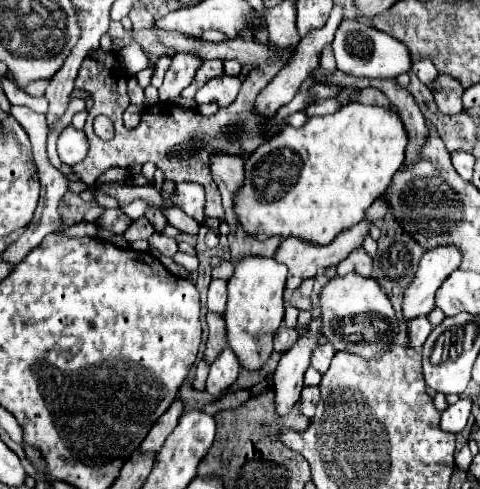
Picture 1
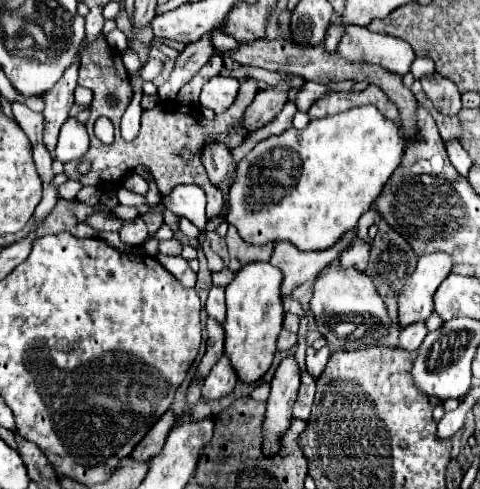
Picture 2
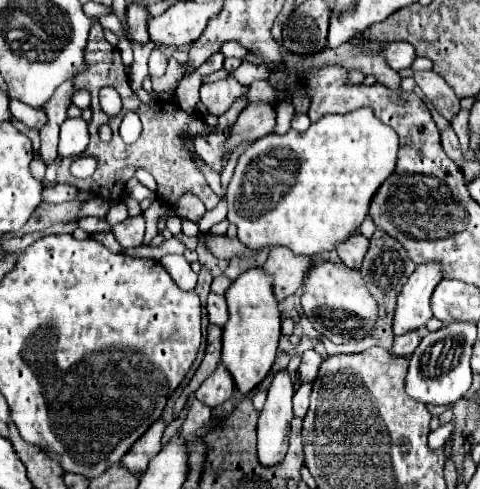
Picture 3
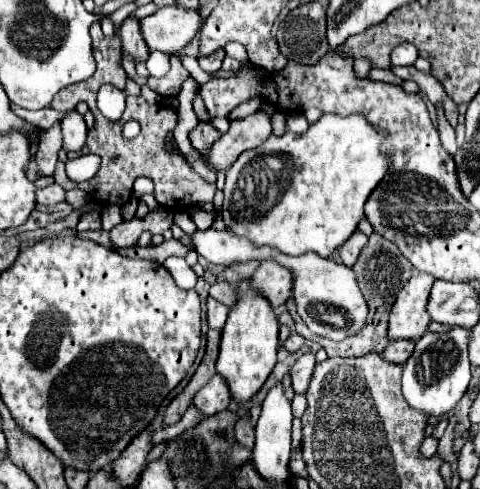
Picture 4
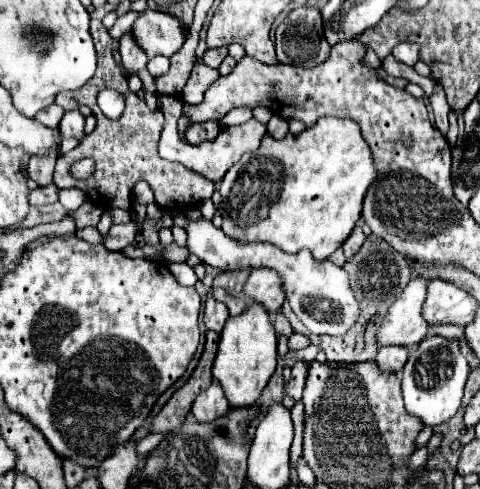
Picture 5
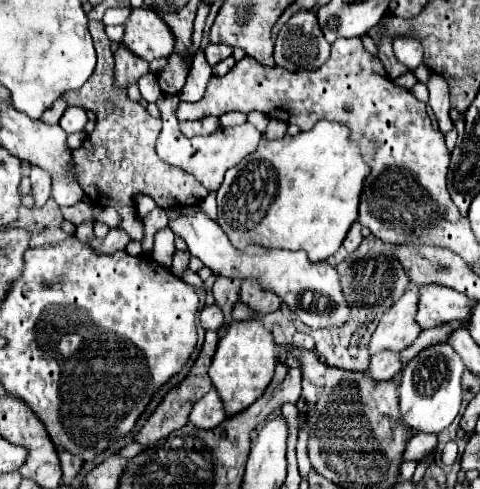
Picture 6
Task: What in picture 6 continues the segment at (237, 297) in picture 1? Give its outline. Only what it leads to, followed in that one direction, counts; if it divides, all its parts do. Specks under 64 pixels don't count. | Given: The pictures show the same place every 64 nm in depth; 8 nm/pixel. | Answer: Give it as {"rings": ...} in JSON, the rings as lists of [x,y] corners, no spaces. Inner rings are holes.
{"rings":[[[260,318],[252,322],[232,322],[228,326],[228,332],[224,338],[220,338],[218,350],[208,370],[208,376],[216,392],[220,392],[220,400],[224,400],[226,418],[236,416],[236,412],[242,412],[264,394],[266,386],[274,376],[274,366],[276,366],[276,344],[272,340],[272,334],[266,332],[266,328],[262,326]]]}

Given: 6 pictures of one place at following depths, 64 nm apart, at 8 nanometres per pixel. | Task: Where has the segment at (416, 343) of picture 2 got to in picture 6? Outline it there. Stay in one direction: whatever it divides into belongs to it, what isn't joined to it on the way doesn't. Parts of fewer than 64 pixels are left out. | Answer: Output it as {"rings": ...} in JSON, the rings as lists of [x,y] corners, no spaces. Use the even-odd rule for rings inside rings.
{"rings":[[[380,352],[370,358],[368,374],[372,376],[374,382],[384,382],[384,380],[392,380],[394,374],[400,370],[400,366],[402,364],[396,352]]]}

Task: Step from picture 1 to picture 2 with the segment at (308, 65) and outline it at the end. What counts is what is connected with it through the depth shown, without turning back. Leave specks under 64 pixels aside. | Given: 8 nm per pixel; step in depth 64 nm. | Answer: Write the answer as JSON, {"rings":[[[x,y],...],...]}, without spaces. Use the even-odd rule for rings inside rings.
{"rings":[[[278,84],[266,92],[258,92],[254,102],[244,112],[244,120],[242,120],[244,130],[252,134],[264,128],[266,124],[270,124],[276,118],[276,114],[282,110],[282,106],[286,104],[288,100],[286,92],[288,92],[288,84]]]}

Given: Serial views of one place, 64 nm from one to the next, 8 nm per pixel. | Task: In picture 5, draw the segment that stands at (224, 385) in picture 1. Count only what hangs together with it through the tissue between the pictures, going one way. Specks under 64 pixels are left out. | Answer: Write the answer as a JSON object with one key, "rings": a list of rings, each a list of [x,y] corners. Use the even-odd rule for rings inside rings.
{"rings":[[[212,382],[212,386],[206,392],[202,392],[192,404],[192,416],[198,422],[212,422],[228,414],[228,410],[230,410],[228,400],[218,382]]]}

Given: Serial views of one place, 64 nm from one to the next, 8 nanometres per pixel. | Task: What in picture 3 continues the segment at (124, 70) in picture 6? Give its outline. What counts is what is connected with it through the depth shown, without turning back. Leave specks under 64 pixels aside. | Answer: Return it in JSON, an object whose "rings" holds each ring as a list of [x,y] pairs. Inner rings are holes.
{"rings":[[[132,4],[132,6],[128,8],[128,14],[126,14],[126,26],[128,26],[130,42],[138,42],[138,44],[146,44],[146,42],[148,42],[146,20],[148,20],[148,12],[146,12],[144,6]]]}

